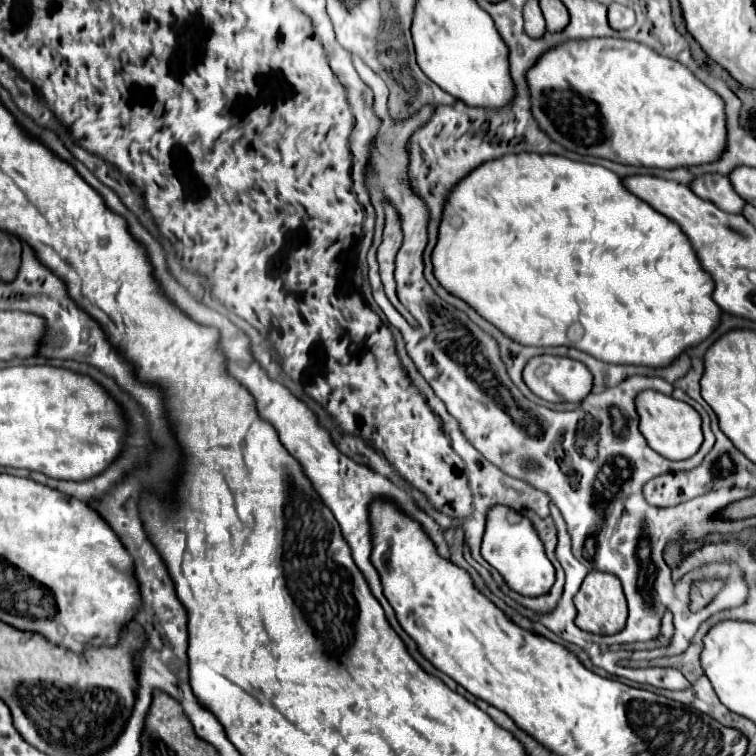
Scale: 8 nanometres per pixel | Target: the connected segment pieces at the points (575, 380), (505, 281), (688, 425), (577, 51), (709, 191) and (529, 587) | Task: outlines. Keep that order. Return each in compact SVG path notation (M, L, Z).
M554 355L532 357L522 371L522 379L536 397L552 403L566 403L566 401L580 403L584 397L588 397L592 389L592 375L588 373L586 365L568 357L554 357Z
M512 153L508 157L488 161L486 165L480 165L472 169L472 173L462 177L460 183L456 183L446 195L442 221L438 227L438 243L432 251L432 265L434 277L448 293L466 301L480 317L484 317L512 341L532 347L566 345L580 349L604 363L666 367L682 351L704 341L718 325L722 313L720 309L716 309L716 305L712 305L712 279L708 277L708 273L704 273L704 269L696 265L696 253L692 253L688 237L680 233L680 227L674 221L668 221L668 217L660 217L660 213L654 213L650 205L628 193L616 173L600 165L572 161L562 155Z
M644 391L636 395L636 411L640 417L638 429L648 441L648 445L666 459L682 461L692 457L702 445L702 429L700 429L700 415L694 407L684 401L678 401L670 395L658 391Z
M570 39L564 41L560 45L556 45L554 49L548 49L546 53L542 53L536 63L526 71L526 83L528 83L528 91L530 91L530 111L534 121L538 123L538 127L552 137L554 143L562 145L568 151L580 153L580 155L592 155L592 157L604 157L616 163L624 163L624 165L644 165L644 167L660 167L660 169L674 169L674 167L686 167L686 165L700 165L700 163L712 163L720 157L724 145L726 145L726 123L724 123L724 101L712 91L708 89L704 83L700 83L688 67L684 67L682 63L668 59L664 55L658 55L656 51L648 49L642 43L636 41L626 41L626 39Z
M718 173L700 175L694 181L690 181L688 187L700 199L714 203L718 209L728 211L728 213L742 213L742 207L746 205L744 199L734 193L730 181L724 175L718 175Z
M504 505L490 507L486 515L486 529L482 537L482 557L496 567L496 571L506 579L512 591L526 597L536 597L546 593L554 583L554 565L544 553L544 545L528 517L518 511L512 511Z

